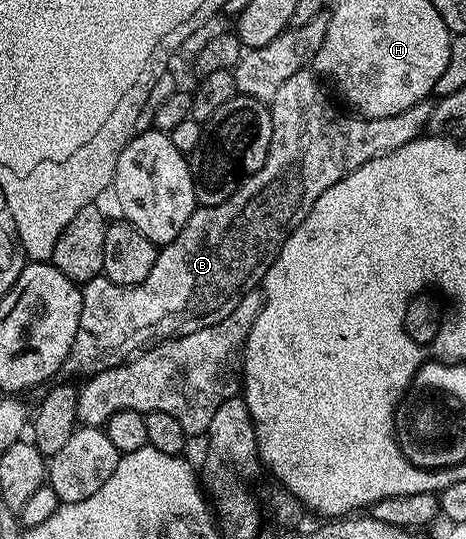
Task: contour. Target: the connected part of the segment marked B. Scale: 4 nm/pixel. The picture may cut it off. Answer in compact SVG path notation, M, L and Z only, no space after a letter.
M309 68L295 72L291 80L286 80L279 87L279 92L275 92L272 102L268 103L273 131L263 168L249 175L232 196L223 200L223 204L198 206L179 232L179 236L158 249L155 268L151 268L151 273L147 280L143 280L143 284L120 286L104 276L98 276L80 287L82 312L79 315L79 328L73 347L64 362L65 374L67 372L92 376L122 366L130 358L156 346L166 338L190 334L199 328L219 324L219 320L231 316L231 312L235 312L235 308L250 289L249 281L253 277L257 277L257 280L264 279L270 264L289 239L289 233L305 225L315 200L319 200L319 196L327 192L327 188L331 188L351 172L363 168L367 160L375 160L387 152L395 152L395 148L403 148L403 144L411 144L416 138L422 137L433 111L434 103L426 100L395 116L362 118L356 113L346 112L336 101L333 103L325 95L324 89L326 87L319 81L318 75Z

